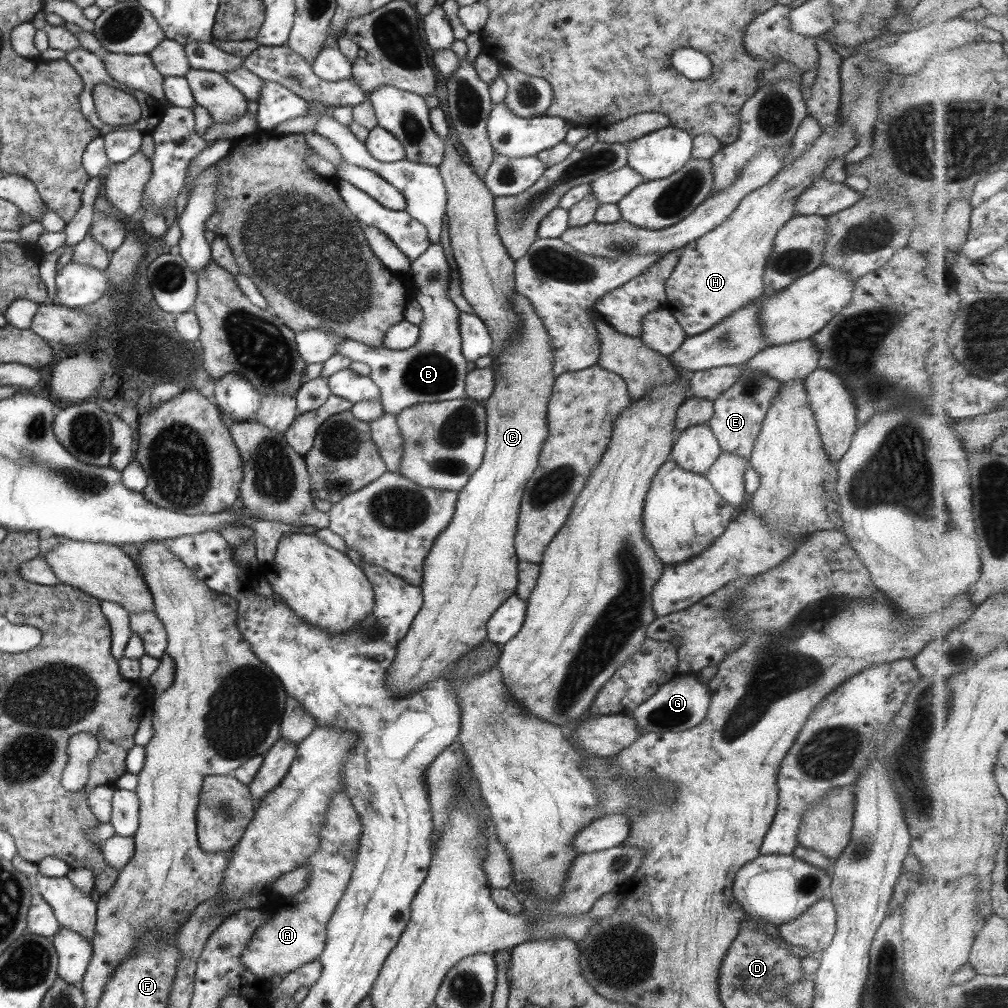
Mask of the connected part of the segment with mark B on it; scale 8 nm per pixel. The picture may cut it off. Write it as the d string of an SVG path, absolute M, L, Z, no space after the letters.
M438 242L435 244L430 243L430 245L419 255L419 258L417 258L417 260L413 260L410 262L410 269L411 273L409 275L413 279L413 286L414 286L414 292L412 298L415 301L417 301L417 303L421 307L423 315L423 320L418 326L417 342L415 342L415 344L410 349L389 350L388 348L385 348L383 346L377 348L373 346L367 346L359 342L355 342L353 340L345 339L345 341L337 343L334 350L335 354L340 354L341 356L344 356L350 362L363 362L363 364L367 364L367 366L369 366L370 373L368 374L368 377L375 383L375 386L379 389L379 403L381 404L381 407L383 408L384 412L394 416L398 412L401 412L401 410L414 406L415 404L442 402L442 401L449 401L450 399L464 398L465 397L464 380L466 374L468 373L466 367L468 362L463 358L463 355L461 354L460 351L461 338L459 336L459 326L457 326L457 321L459 321L460 310L457 310L457 307L453 306L453 302L451 302L451 300L447 298L447 285L449 285L449 273L448 273L449 266L447 266L447 260L445 260L445 253L443 247Z

